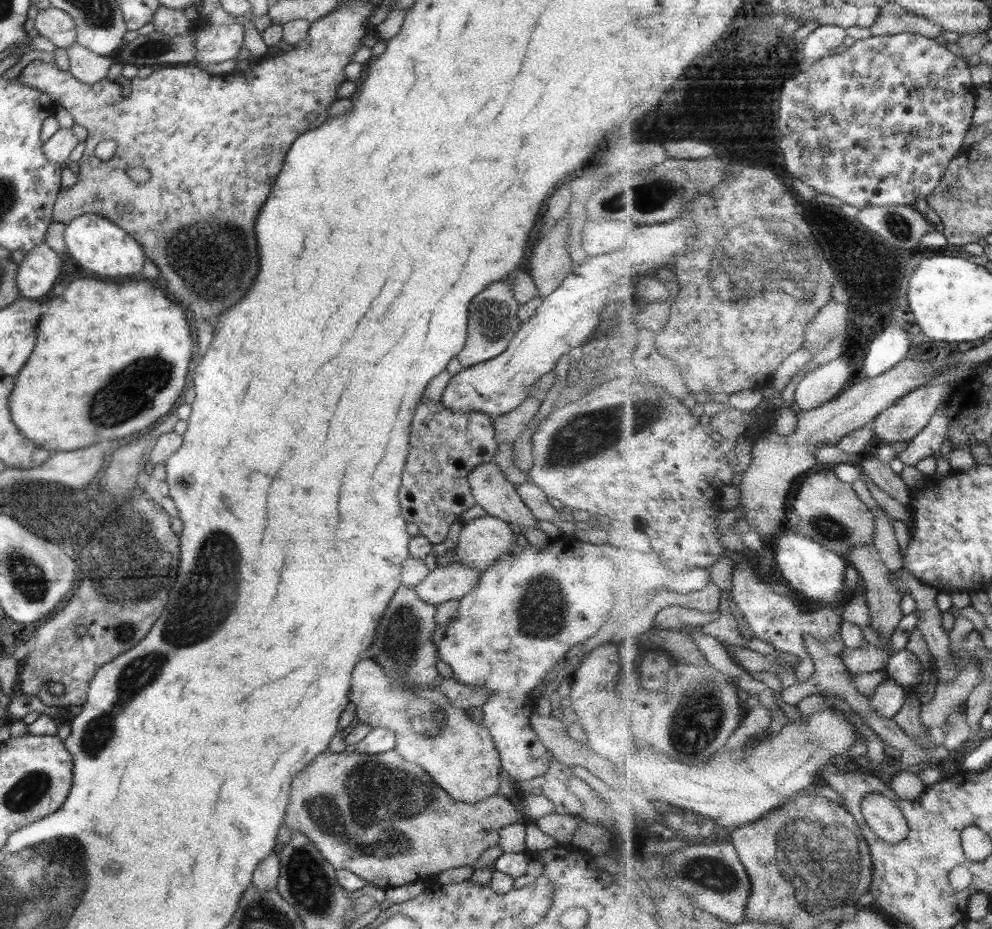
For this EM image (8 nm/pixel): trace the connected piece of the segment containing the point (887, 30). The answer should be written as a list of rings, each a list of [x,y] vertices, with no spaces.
[[[893,1],[886,3],[877,17],[877,22],[870,27],[874,36],[899,35],[905,32],[916,33],[934,39],[945,31],[941,25],[928,20],[923,16],[917,16],[899,3]]]

